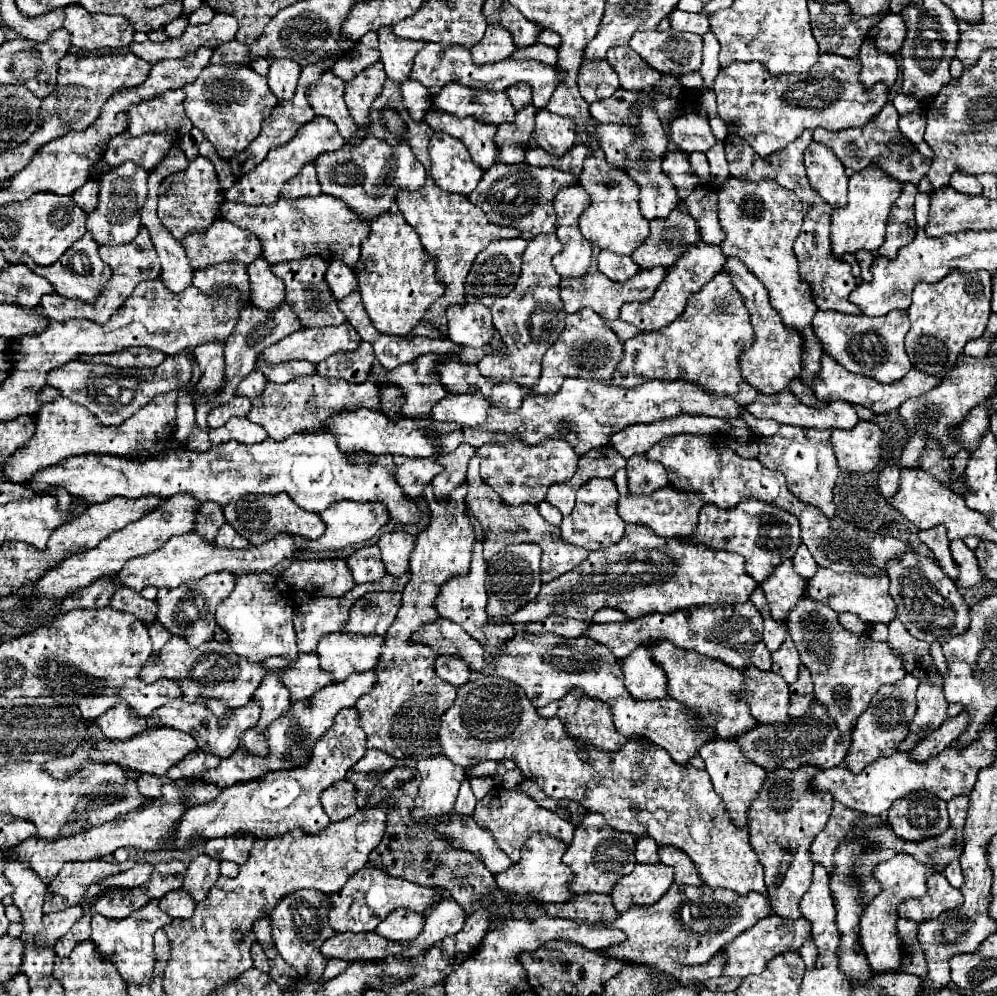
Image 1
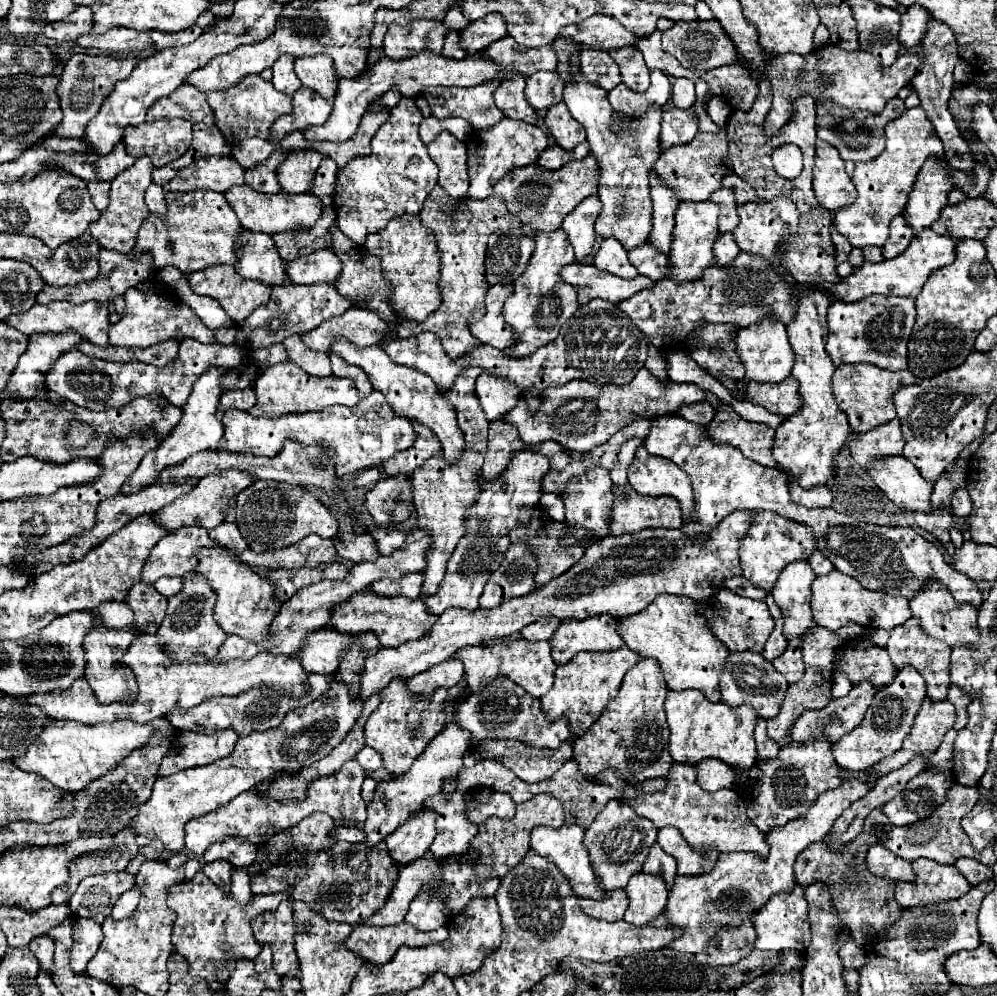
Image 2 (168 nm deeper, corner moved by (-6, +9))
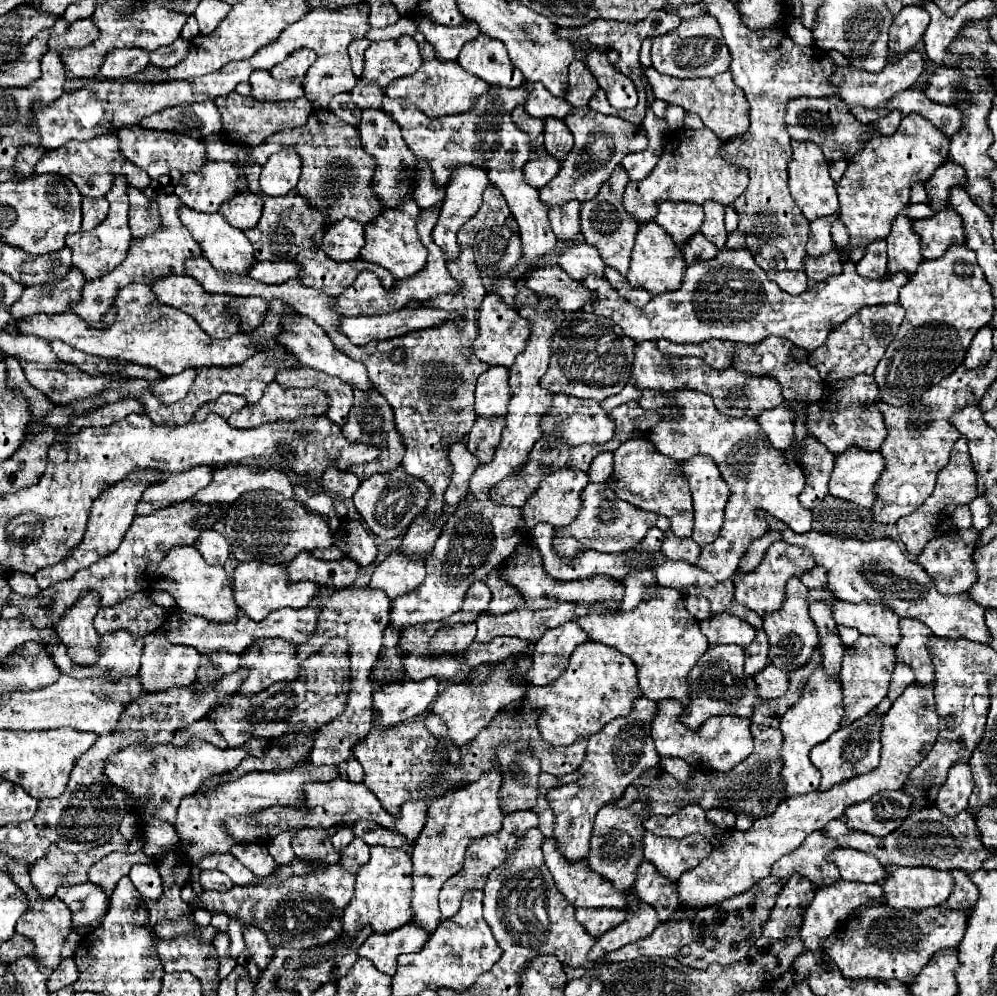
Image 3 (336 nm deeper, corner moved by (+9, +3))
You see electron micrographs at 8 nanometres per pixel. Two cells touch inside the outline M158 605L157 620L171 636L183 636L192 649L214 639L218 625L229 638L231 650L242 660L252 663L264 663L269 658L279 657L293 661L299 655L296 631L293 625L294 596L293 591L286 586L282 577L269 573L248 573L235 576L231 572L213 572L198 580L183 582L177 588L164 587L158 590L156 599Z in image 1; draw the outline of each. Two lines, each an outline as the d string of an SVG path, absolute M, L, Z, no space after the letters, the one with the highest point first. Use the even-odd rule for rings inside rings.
M213 572L198 580L183 582L177 588L164 587L158 590L155 602L158 605L157 620L171 636L183 636L192 649L214 639L217 622L216 607L234 589L235 575L231 572Z
M248 573L235 576L234 589L216 607L215 619L217 625L228 635L231 650L242 660L261 664L269 658L279 657L293 661L300 653L293 625L294 608L293 591L286 586L282 577L278 578L269 573Z

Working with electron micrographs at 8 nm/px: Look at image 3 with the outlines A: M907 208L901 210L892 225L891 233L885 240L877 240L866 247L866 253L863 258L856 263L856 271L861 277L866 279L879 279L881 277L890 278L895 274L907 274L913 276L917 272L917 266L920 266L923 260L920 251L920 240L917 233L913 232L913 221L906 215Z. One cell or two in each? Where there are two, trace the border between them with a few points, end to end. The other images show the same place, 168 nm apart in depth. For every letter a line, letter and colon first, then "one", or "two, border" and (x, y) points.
A: two, border (885, 240), (885, 258), (884, 275)

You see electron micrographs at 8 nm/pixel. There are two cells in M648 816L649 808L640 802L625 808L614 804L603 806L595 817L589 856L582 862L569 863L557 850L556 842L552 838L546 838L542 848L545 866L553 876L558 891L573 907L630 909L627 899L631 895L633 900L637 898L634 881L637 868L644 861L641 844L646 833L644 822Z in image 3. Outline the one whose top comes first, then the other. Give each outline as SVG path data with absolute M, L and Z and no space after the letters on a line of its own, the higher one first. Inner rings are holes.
M640 802L625 808L610 804L603 806L597 812L586 862L595 873L611 881L618 891L627 891L634 886L637 868L644 861L641 844L646 833L644 822L647 821L648 816L650 816L649 808Z
M546 838L543 843L543 858L545 866L553 876L555 885L558 891L573 905L575 908L613 908L617 910L628 910L630 905L627 905L627 899L631 897L635 900L637 893L634 886L627 891L618 891L613 887L611 881L605 877L595 873L586 860L577 863L569 863L565 858L562 858L561 853L557 850L557 844L552 838Z

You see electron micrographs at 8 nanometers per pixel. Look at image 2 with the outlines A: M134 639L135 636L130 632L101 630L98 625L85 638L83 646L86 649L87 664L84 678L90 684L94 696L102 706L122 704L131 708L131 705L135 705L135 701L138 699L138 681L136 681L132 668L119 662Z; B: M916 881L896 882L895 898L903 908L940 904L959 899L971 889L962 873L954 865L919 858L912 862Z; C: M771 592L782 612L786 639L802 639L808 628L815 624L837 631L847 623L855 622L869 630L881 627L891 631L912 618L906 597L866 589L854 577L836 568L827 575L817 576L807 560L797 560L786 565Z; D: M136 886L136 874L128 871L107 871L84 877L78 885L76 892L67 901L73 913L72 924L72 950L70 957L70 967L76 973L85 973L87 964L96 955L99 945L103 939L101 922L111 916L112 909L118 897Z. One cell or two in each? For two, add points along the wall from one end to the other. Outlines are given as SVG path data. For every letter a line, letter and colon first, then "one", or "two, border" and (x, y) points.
A: one
B: one
C: two, border (816, 575), (810, 585), (810, 610), (812, 620), (815, 623)
D: two, border (73, 917), (88, 916), (100, 922)

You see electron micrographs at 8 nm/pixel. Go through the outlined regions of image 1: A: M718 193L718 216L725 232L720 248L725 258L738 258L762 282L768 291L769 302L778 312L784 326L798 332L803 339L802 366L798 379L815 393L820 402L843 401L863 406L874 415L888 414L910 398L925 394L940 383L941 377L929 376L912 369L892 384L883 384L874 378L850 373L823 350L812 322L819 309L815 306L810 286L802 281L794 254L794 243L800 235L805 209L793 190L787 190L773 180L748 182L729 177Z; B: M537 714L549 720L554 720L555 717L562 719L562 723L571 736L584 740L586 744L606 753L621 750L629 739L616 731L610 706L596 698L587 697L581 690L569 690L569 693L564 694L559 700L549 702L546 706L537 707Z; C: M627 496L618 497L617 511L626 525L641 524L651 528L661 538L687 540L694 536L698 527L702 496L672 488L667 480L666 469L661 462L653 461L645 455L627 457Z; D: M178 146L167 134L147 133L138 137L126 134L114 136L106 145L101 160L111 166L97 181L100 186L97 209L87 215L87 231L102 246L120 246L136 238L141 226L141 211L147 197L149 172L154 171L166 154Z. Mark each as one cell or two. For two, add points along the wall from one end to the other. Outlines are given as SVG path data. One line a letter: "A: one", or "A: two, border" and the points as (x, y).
A: two, border (825, 353), (821, 357), (820, 370), (813, 382), (814, 391)
B: one
C: two, border (669, 485), (656, 489), (648, 495), (629, 494)
D: two, border (112, 167), (126, 160), (131, 160), (148, 172)

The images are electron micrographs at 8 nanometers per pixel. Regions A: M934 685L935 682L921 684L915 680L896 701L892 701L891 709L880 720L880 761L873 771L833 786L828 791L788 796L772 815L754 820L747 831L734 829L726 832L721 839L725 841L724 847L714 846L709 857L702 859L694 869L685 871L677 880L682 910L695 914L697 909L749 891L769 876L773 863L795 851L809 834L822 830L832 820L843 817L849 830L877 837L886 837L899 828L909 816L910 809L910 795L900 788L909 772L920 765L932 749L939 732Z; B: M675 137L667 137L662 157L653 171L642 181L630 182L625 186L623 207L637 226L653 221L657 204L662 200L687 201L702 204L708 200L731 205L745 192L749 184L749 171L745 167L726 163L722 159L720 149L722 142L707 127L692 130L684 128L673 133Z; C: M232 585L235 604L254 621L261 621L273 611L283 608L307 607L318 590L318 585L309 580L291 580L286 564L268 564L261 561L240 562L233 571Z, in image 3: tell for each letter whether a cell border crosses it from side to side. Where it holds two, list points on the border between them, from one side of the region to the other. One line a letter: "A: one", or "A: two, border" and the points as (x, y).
A: two, border (899, 790), (881, 789), (864, 800), (847, 806), (842, 813), (843, 816)
B: one
C: one

